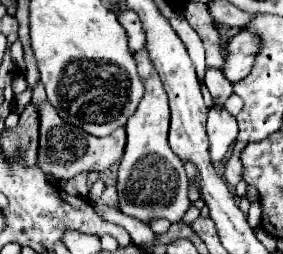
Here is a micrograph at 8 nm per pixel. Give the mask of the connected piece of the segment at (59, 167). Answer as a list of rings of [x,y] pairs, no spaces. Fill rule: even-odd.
[[[38,84],[32,90],[32,104],[38,108],[38,120],[40,120],[40,142],[38,142],[38,168],[46,176],[54,176],[56,180],[70,180],[82,172],[102,172],[110,168],[114,162],[120,160],[124,152],[124,140],[126,132],[124,128],[118,128],[106,138],[96,138],[86,134],[82,128],[76,128],[68,122],[64,122],[58,112],[48,104],[44,86]]]

